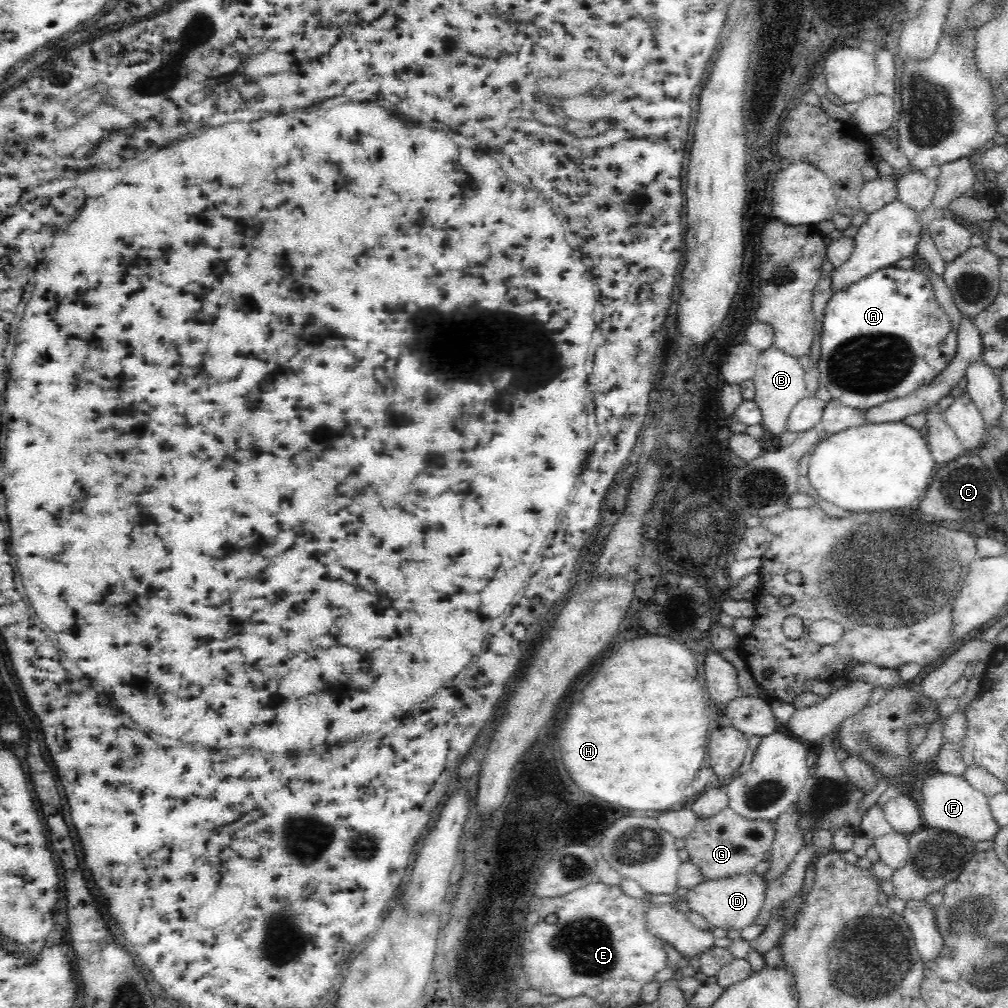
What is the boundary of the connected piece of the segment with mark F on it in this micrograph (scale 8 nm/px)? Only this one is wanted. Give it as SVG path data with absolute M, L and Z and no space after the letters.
M930 770L920 786L922 801L919 804L920 816L927 827L958 833L974 842L993 840L998 832L998 823L992 817L989 798L968 784L963 775Z

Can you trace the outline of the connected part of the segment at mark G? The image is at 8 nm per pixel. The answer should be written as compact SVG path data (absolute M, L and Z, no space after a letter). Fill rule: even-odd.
M727 806L712 817L698 819L684 840L684 848L690 863L700 869L704 881L718 880L754 871L764 852L771 848L774 837L772 821L743 819Z

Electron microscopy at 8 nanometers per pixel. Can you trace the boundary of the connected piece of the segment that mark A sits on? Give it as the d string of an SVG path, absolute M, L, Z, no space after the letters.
M894 265L872 272L872 274L868 274L868 277L860 278L860 280L850 284L844 290L832 292L831 297L826 302L823 319L820 324L820 355L819 359L816 360L817 369L819 370L819 386L828 389L828 392L831 393L831 400L860 410L880 406L883 402L905 397L922 385L930 384L934 376L945 369L946 364L954 358L957 351L957 331L950 327L948 315L946 315L945 310L936 301L934 287L932 287L929 278L921 271L917 272L914 269L902 270L902 268L895 267Z

